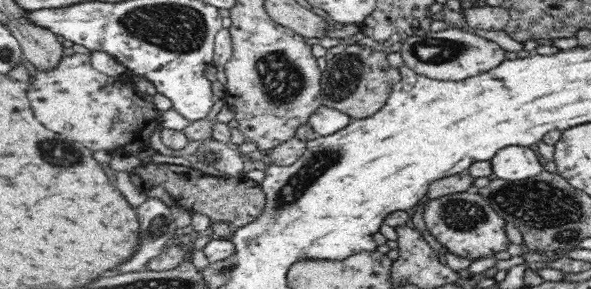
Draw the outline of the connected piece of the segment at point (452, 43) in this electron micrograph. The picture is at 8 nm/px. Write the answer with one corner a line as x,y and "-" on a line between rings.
422,27
407,32
400,47
404,65
420,76
439,81
461,81
475,77
499,65
505,57
497,43
477,34
449,28
444,31
432,31

